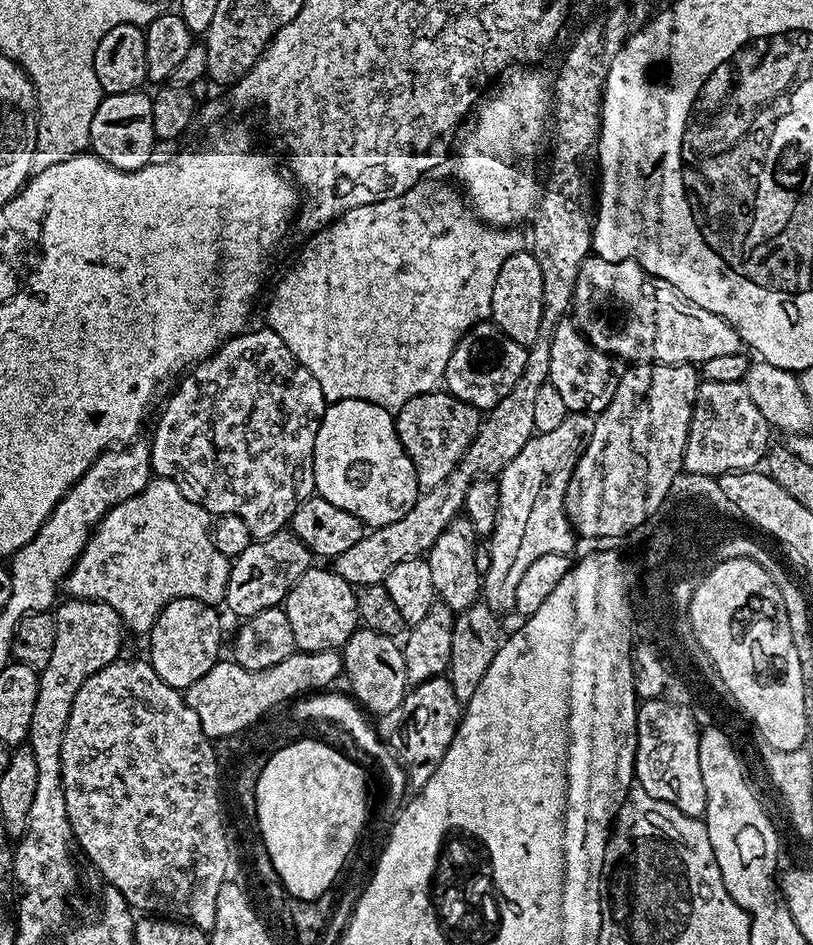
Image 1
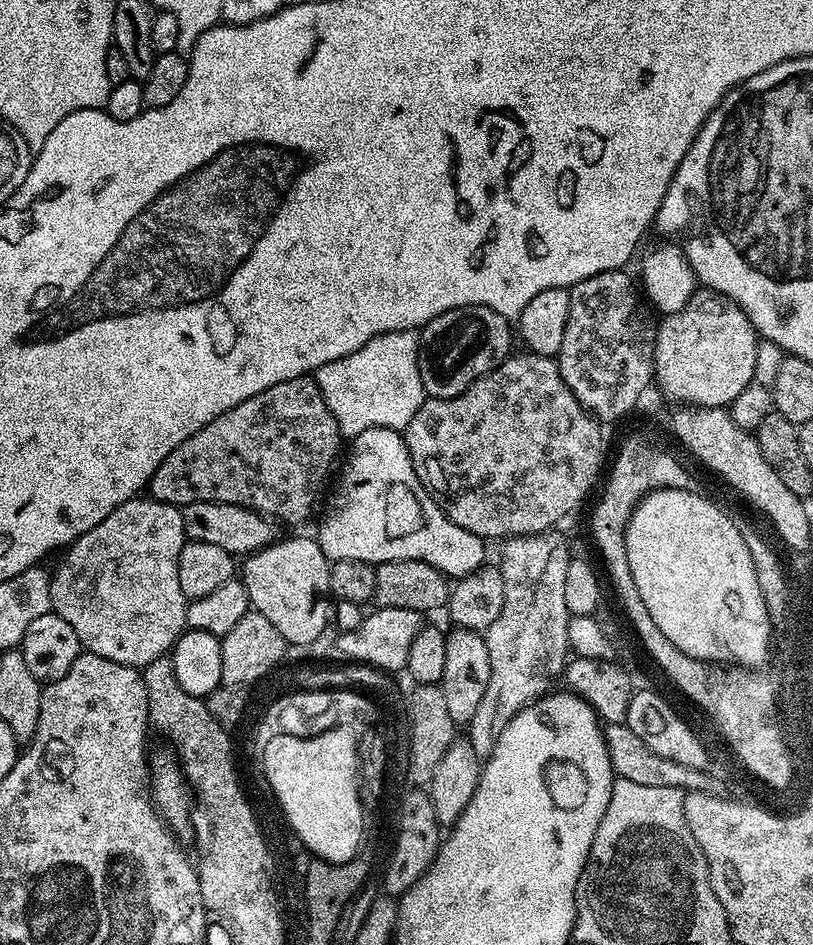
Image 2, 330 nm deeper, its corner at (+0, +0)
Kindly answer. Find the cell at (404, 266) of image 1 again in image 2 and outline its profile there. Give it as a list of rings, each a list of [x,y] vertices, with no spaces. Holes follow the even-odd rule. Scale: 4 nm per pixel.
[[[415,331],[387,332],[376,336],[366,346],[338,358],[314,373],[318,390],[326,398],[341,437],[354,438],[371,428],[408,427],[410,418],[424,405],[426,393],[418,370],[420,338]]]

